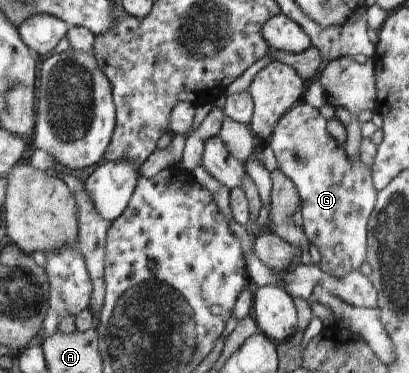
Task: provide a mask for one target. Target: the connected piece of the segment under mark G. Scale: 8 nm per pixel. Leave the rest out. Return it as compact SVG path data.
M306 101L296 104L276 123L267 142L280 169L296 187L301 200L303 231L320 252L318 266L338 278L359 271L367 262L367 222L377 201L370 178L354 184L352 160L328 132L327 120Z

